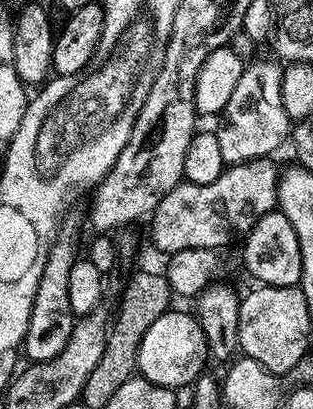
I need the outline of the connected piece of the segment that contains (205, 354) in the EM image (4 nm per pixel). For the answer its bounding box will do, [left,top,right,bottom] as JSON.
[137,310,210,390]

